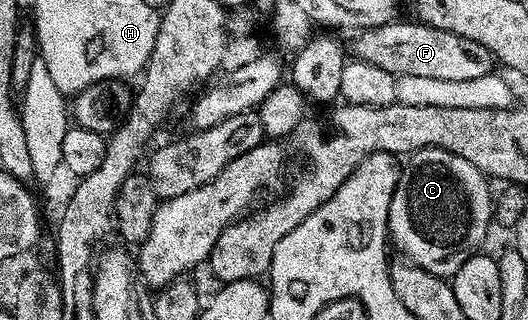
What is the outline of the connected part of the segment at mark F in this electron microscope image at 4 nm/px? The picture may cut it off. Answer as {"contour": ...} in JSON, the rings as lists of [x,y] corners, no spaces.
{"contour":[[[416,21],[391,23],[374,31],[363,32],[357,39],[357,58],[392,73],[397,79],[408,76],[460,83],[482,80],[496,69],[495,57],[484,45]]]}

